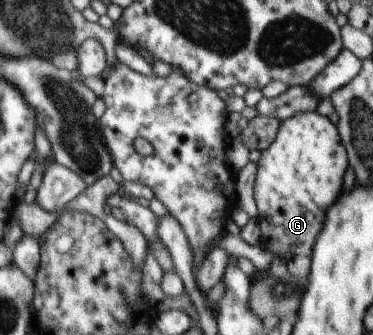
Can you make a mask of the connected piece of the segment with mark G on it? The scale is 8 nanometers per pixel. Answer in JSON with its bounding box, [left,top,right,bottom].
[253,111,349,262]

